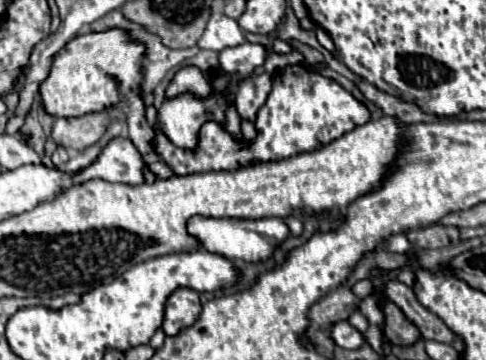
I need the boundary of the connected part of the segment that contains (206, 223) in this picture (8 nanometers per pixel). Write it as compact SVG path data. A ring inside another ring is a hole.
M193 216L189 220L189 234L197 236L203 250L209 250L213 254L221 254L229 260L245 260L245 262L259 262L273 254L275 246L281 244L289 228L281 218L263 218L263 220L233 220L233 218L203 218Z

